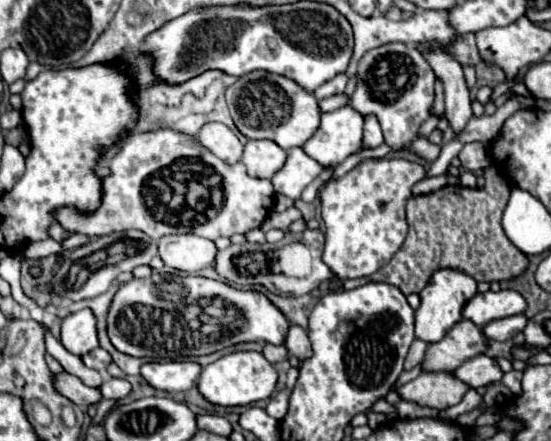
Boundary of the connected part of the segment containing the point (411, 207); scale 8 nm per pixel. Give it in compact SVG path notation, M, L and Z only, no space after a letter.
M487 167L483 189L445 185L443 189L429 195L411 197L407 201L409 233L403 247L375 275L363 279L347 279L343 281L343 289L361 287L367 281L381 281L395 285L399 291L403 291L403 295L421 293L421 289L429 283L431 273L443 267L465 271L477 281L503 281L517 277L527 269L529 261L507 239L501 225L509 193L509 181L495 167Z

